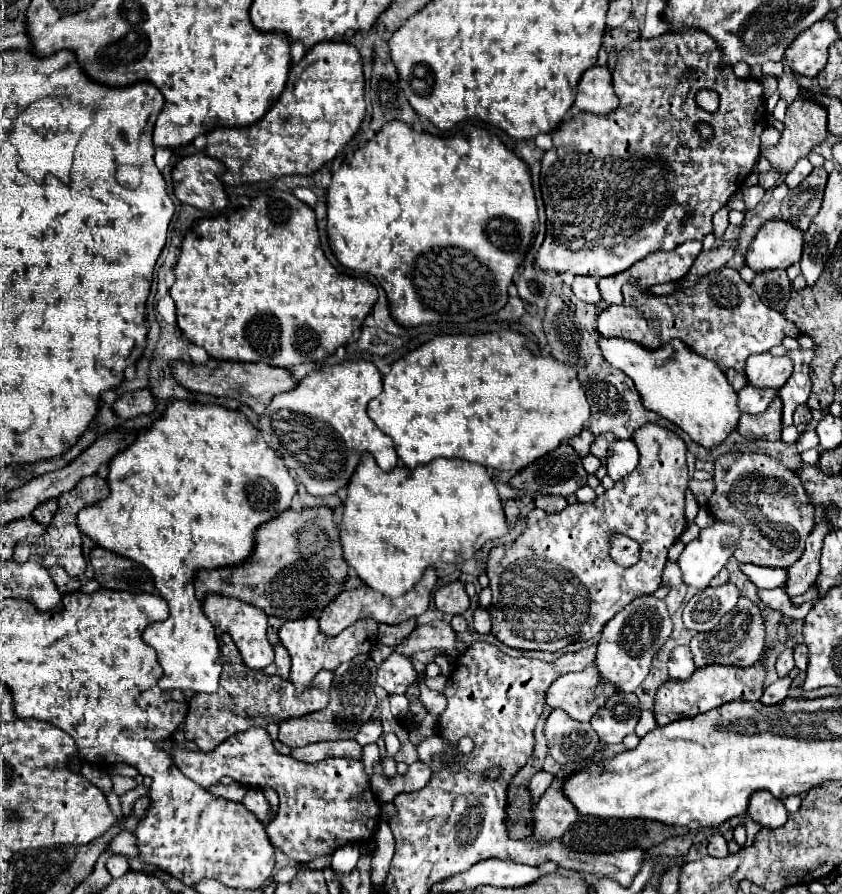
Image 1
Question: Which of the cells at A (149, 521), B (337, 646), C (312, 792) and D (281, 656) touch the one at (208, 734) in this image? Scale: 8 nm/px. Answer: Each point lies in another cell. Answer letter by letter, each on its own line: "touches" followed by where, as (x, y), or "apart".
A: touches (220, 673)
B: touches (310, 682)
C: touches (230, 736)
D: touches (275, 675)

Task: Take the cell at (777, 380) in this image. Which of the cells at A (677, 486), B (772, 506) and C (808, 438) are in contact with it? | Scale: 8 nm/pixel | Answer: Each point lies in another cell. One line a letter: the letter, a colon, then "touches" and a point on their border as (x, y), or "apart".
A: apart
B: apart
C: apart

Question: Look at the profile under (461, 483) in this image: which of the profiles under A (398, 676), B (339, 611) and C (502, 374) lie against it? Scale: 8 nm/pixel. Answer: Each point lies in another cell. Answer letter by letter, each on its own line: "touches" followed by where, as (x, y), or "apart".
A: apart
B: touches (399, 596)
C: touches (449, 458)

